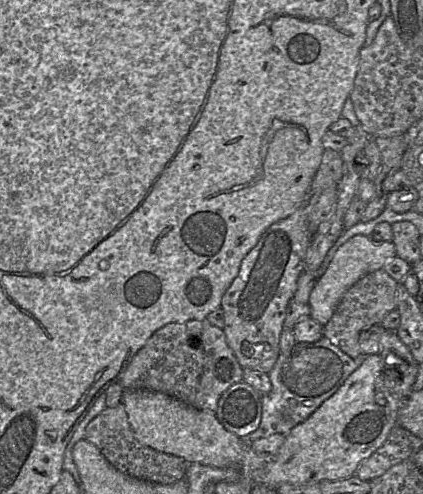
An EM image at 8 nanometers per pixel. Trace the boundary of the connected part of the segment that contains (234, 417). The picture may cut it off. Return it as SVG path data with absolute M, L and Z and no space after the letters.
M243 381L233 384L219 398L215 416L228 432L239 438L248 436L260 424L261 397Z

